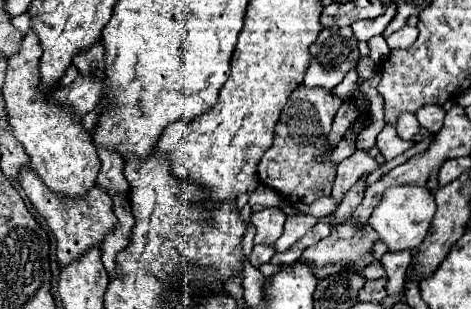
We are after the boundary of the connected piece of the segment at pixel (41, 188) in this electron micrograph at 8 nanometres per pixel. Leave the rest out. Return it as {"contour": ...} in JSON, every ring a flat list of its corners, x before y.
{"contour":[[26,167,20,175,20,185,26,193,26,197,30,199,30,203,34,205,34,209,46,219,50,231,56,237,56,259,60,267,66,267,70,263,74,263,76,259,80,259,86,251,90,251,92,247,98,247,116,227,116,215,112,209,112,199,106,195,104,189,94,187,88,197,80,199,80,201,64,201,58,199,56,193,52,193,34,173,30,167]]}

